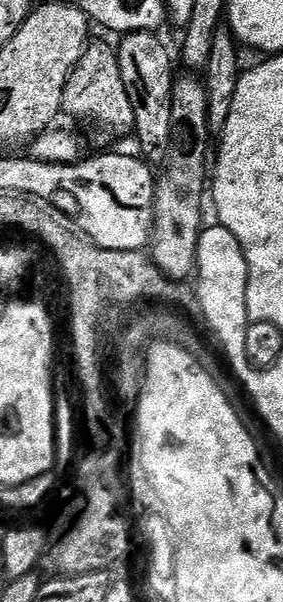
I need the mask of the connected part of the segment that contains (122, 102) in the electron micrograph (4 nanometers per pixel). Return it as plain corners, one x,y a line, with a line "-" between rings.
93,41
86,47
63,89
61,110
66,116
69,114
77,119
90,119
93,123
102,123
117,131
129,133
134,130
135,111
123,81
123,73
120,72
118,52
113,43

